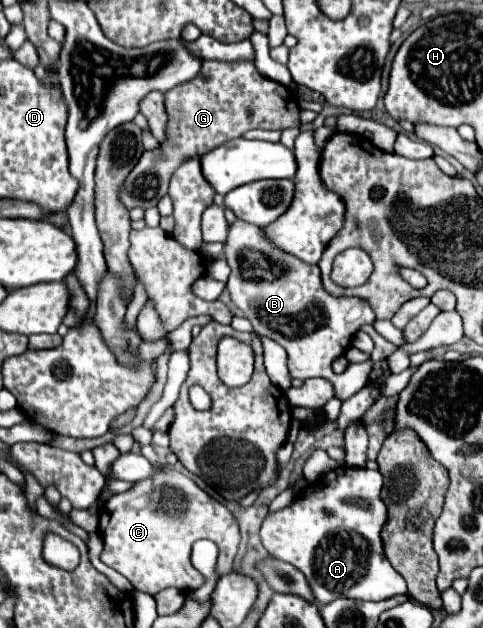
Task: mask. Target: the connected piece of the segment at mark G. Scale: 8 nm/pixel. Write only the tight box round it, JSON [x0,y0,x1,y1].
[120,61,300,211]

